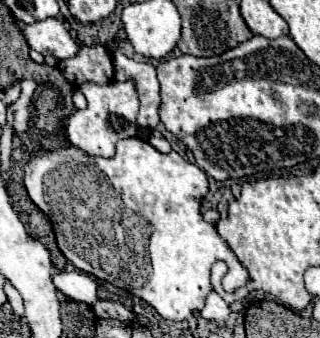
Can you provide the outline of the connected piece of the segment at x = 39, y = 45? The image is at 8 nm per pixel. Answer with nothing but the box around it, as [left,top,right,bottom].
[17,18,81,60]

